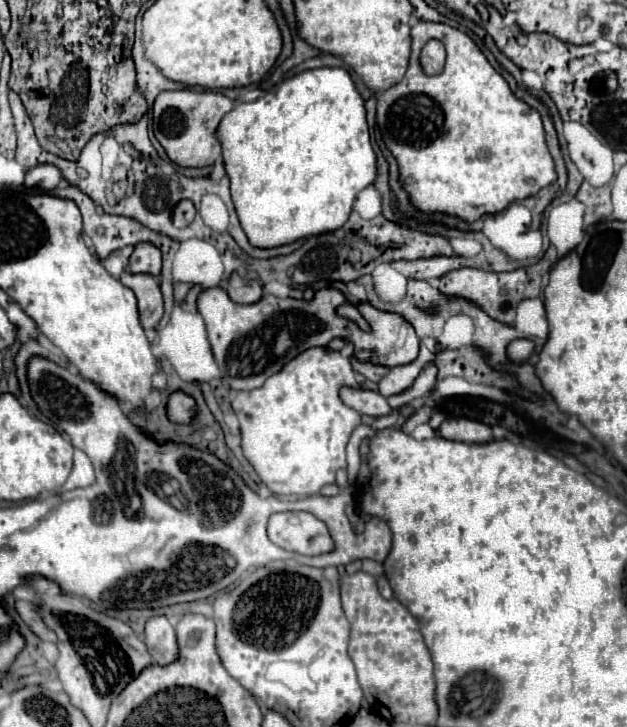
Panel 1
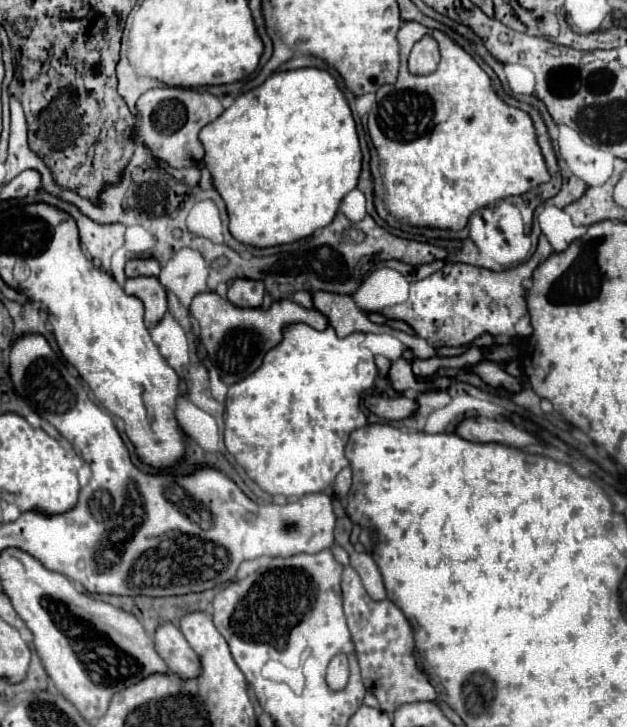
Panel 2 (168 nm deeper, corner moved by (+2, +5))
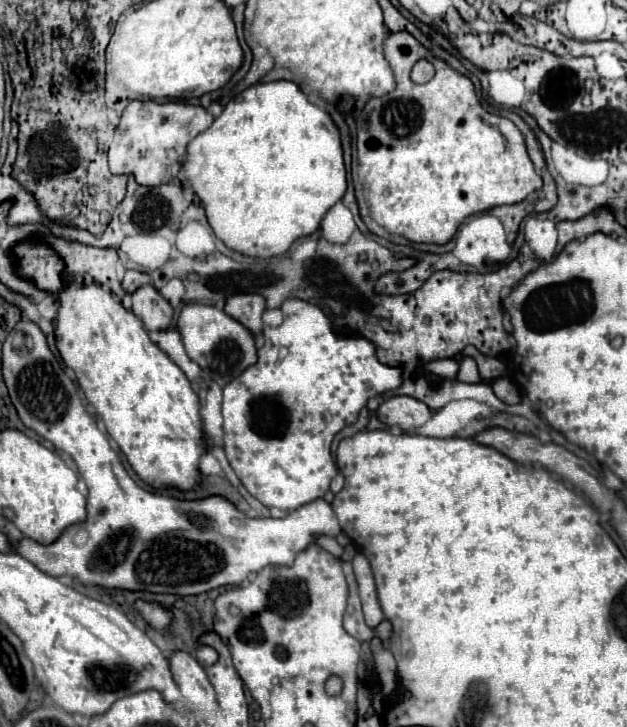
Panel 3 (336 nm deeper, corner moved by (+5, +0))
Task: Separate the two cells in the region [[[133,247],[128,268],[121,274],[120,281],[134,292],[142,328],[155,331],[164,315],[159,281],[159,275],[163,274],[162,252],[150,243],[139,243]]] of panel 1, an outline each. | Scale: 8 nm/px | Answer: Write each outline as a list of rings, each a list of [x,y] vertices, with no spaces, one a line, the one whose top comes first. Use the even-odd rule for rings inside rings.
[[[139,243],[133,246],[134,250],[128,261],[128,271],[133,274],[144,273],[159,277],[163,274],[162,252],[150,243]]]
[[[126,269],[121,274],[120,281],[131,288],[138,301],[138,314],[142,328],[145,331],[155,331],[164,315],[164,299],[161,294],[159,277],[133,272]]]

